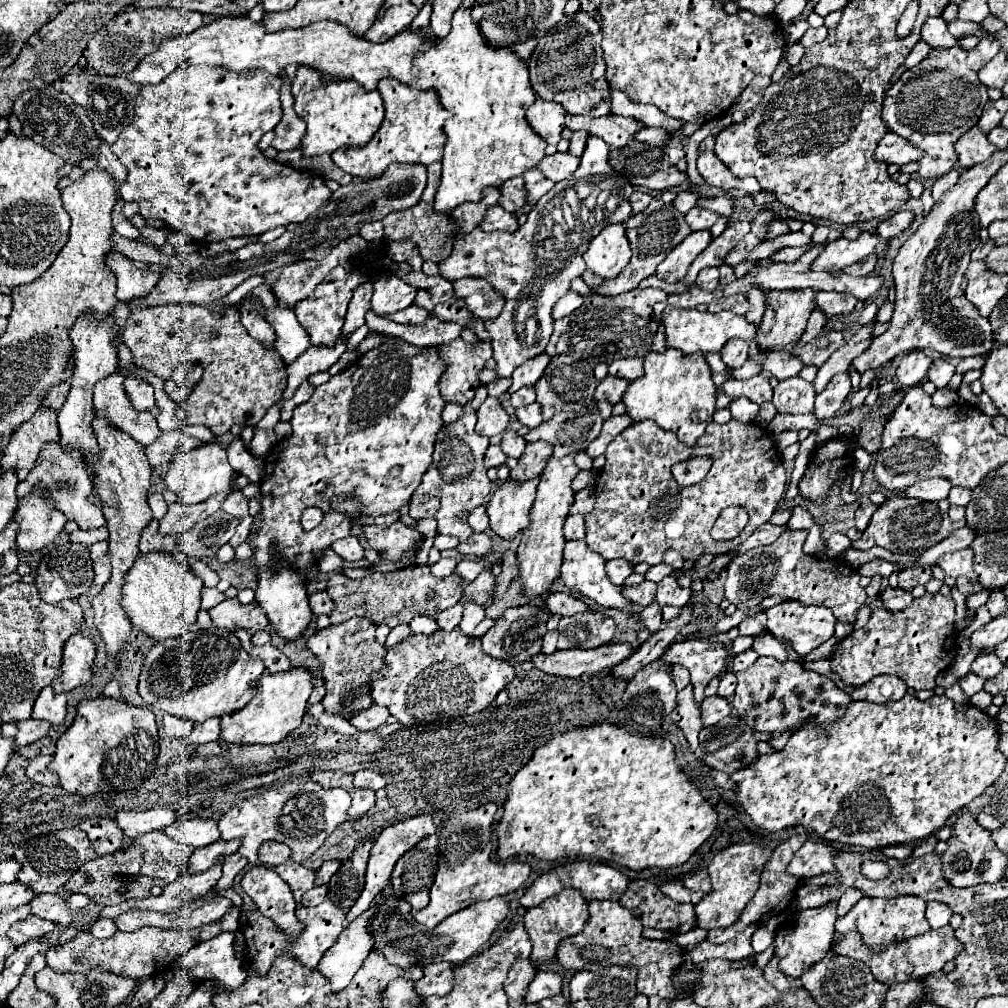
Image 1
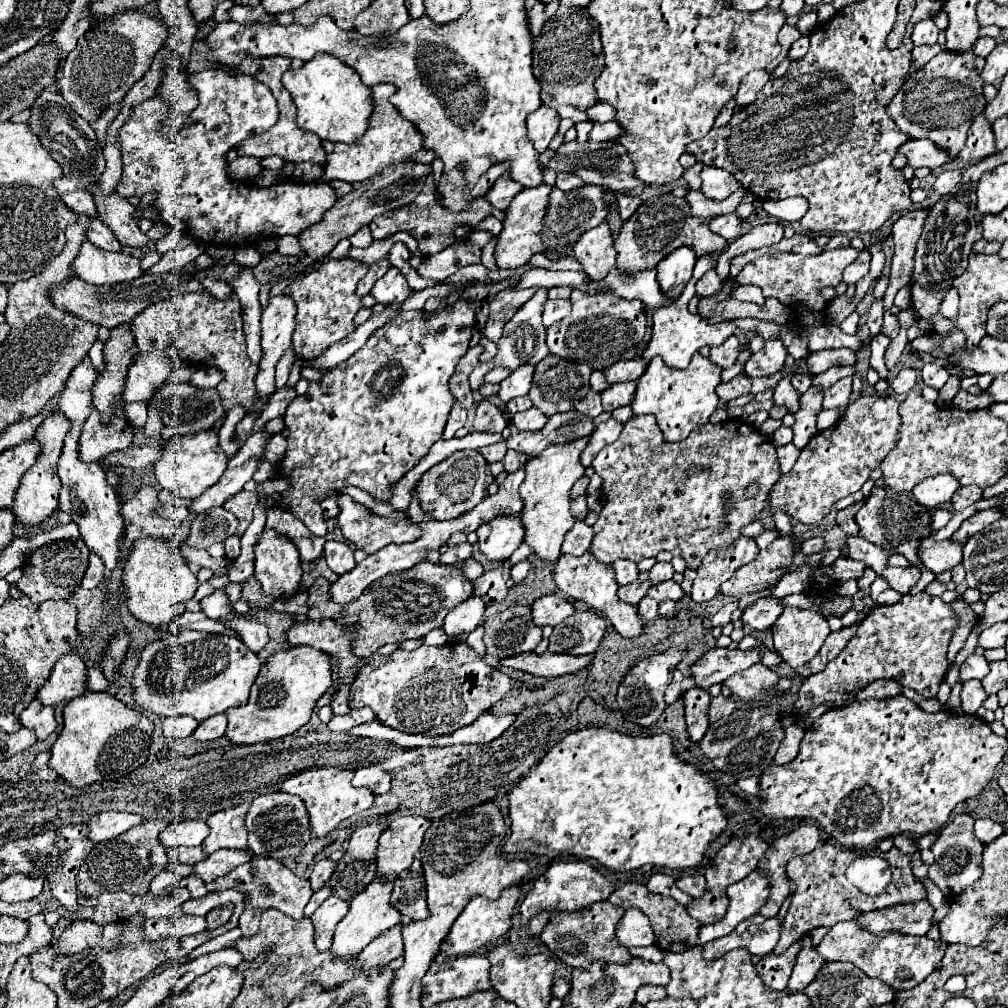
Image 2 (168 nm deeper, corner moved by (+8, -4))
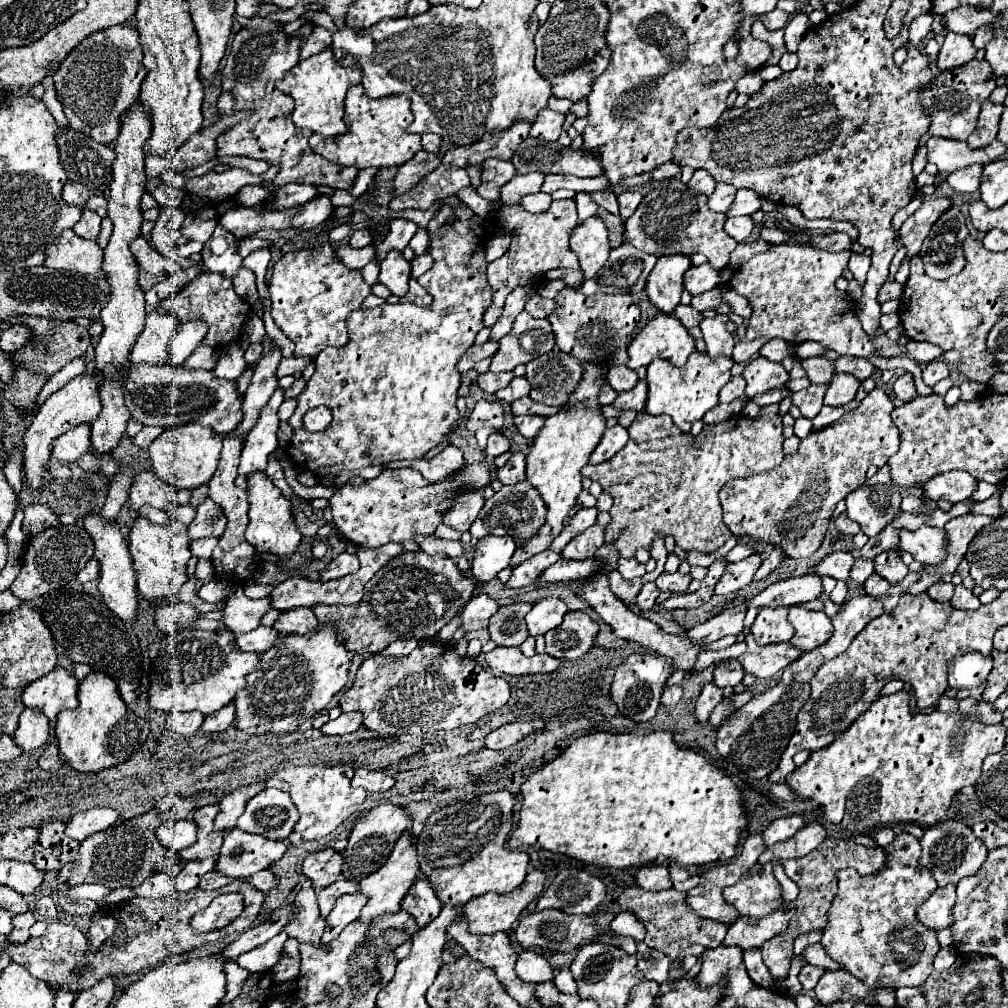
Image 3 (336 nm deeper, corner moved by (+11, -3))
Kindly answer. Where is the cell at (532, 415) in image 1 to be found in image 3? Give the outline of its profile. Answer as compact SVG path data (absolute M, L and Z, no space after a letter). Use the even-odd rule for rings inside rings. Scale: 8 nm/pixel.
M516 416L514 418L514 424L516 424L518 432L528 440L534 440L538 436L544 422L546 422L544 416Z

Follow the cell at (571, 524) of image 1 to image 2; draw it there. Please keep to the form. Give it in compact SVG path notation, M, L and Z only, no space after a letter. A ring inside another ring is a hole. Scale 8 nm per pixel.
M575 523L573 529L565 535L565 543L561 549L569 555L585 555L591 549L591 541L593 529L587 523Z

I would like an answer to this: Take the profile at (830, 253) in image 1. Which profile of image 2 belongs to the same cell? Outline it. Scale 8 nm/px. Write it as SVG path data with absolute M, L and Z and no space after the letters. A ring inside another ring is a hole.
M853 247L845 249L827 249L821 255L795 255L795 253L771 253L759 257L757 261L743 267L743 271L735 277L741 285L757 285L765 297L775 297L783 305L793 309L793 319L799 321L809 311L825 311L827 299L821 295L823 287L839 285L843 277L843 269L857 259L859 251Z

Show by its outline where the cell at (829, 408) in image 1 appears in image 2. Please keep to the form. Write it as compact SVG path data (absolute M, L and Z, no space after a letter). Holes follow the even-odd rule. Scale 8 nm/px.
M845 377L841 381L837 381L831 389L825 391L823 397L823 409L837 409L837 407L845 407L851 395L851 377Z

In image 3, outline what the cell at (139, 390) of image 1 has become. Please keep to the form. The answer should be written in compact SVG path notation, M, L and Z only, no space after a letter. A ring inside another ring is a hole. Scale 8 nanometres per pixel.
M150 312L146 316L146 328L132 348L130 362L152 364L152 366L170 364L168 344L174 338L176 330L178 330L178 320L174 316Z

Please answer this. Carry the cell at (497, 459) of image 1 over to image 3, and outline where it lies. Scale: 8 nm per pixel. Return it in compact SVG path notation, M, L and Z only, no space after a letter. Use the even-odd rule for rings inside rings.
M496 432L496 434L492 434L490 438L488 438L488 446L486 446L486 458L488 460L494 460L496 456L500 456L500 454L504 454L504 452L508 452L510 450L510 442L508 442L508 438L506 436L502 436L500 432Z

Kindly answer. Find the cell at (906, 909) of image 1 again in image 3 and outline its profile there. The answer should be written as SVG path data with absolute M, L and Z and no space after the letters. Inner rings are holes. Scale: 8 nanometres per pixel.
M954 886L936 888L926 902L922 902L916 910L916 918L920 924L932 930L942 930L950 926L950 912L956 900Z

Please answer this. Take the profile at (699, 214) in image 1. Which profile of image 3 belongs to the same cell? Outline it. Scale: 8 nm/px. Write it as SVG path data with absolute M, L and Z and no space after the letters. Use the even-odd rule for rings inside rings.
M738 216L738 218L726 218L726 224L724 224L724 232L728 236L732 236L736 242L742 242L750 236L754 228L754 222L750 216Z

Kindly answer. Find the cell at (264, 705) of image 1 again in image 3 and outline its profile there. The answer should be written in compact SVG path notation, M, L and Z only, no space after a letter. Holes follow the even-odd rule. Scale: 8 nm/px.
M330 626L304 636L278 636L272 648L262 654L258 670L248 676L248 686L234 698L234 726L246 734L294 732L302 722L324 710L332 696L344 688L350 658L348 650L336 642Z

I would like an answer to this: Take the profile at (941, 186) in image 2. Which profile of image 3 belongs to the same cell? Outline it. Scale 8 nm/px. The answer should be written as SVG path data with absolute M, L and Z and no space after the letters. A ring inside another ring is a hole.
M974 164L968 168L962 168L958 172L952 172L946 182L952 186L952 190L960 190L960 192L976 192L978 184L980 184L980 174L982 174L982 166Z

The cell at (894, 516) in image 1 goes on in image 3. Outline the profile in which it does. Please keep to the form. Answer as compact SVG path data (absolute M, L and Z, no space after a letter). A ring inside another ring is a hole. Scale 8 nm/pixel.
M882 466L864 486L846 496L848 518L858 522L868 538L878 536L888 524L892 524L892 520L902 514L902 496L892 484L888 470L888 466Z

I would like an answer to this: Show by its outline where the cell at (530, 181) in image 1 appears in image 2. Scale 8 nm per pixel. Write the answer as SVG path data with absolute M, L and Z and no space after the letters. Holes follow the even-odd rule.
M543 183L539 187L523 189L513 197L509 209L505 211L503 231L499 233L499 243L495 249L495 261L497 261L499 269L523 267L531 261L531 257L535 253L543 253L551 261L559 259L559 253L555 253L543 245L543 229L545 229L545 213L549 209L549 193L551 193L551 187Z

